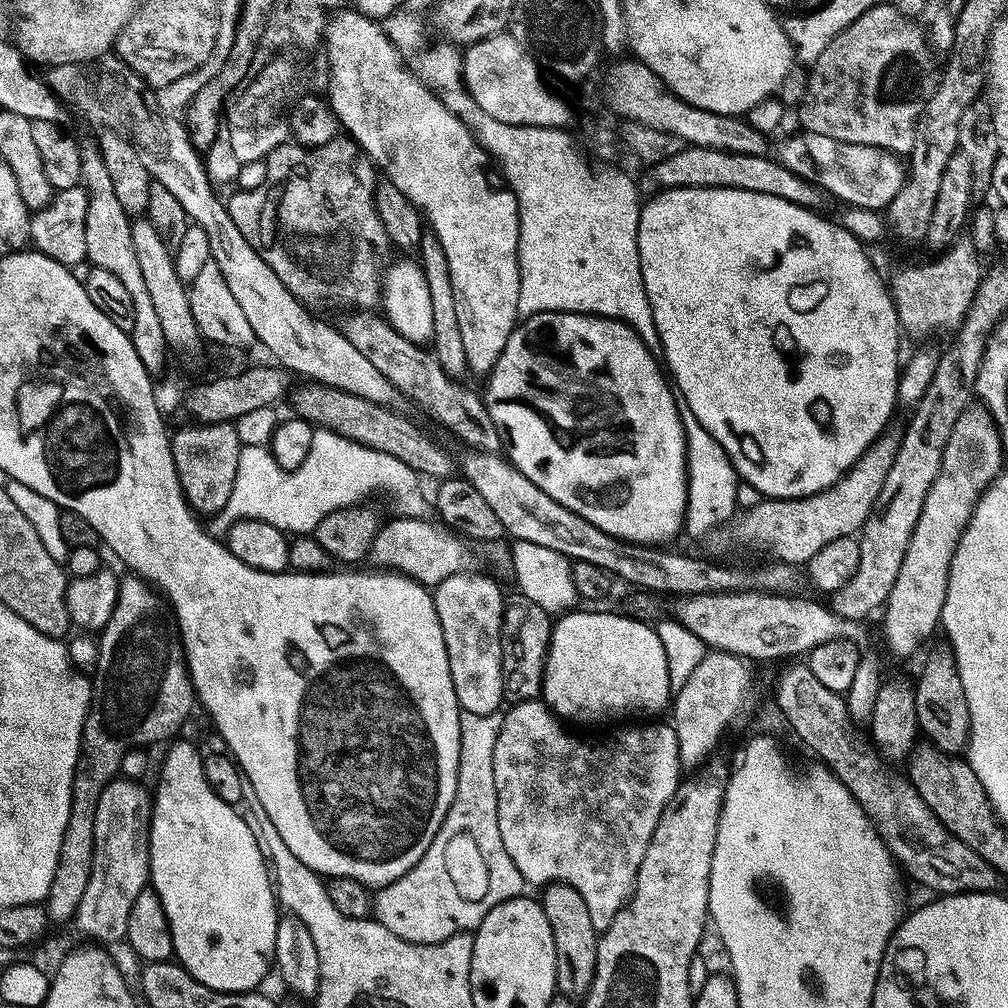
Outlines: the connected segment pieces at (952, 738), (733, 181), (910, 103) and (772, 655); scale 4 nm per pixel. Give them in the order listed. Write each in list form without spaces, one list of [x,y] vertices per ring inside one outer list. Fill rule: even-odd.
[[[947,647],[938,649],[928,660],[928,664],[925,666],[919,682],[915,683],[915,689],[916,689],[916,696],[915,696],[915,708],[918,710],[918,720],[919,720],[919,726],[921,729],[921,733],[926,737],[928,736],[931,740],[929,740],[933,747],[939,748],[941,752],[945,752],[948,755],[959,755],[960,753],[963,753],[967,749],[968,741],[971,739],[971,730],[972,730],[972,719],[970,718],[970,712],[969,712],[969,702],[966,698],[966,692],[965,687],[962,686],[962,680],[961,680],[961,674],[960,670],[957,668],[957,662],[956,662],[956,655],[954,652],[952,652],[951,649],[948,649]]]
[[[690,146],[664,163],[649,167],[638,187],[643,197],[651,198],[676,188],[728,188],[746,190],[748,193],[766,194],[767,197],[782,198],[800,208],[818,208],[826,194],[813,181],[804,179],[785,168],[778,161],[766,161],[754,154],[734,154],[712,148]]]
[[[882,2],[877,8],[871,8],[865,16],[858,18],[858,22],[851,24],[841,36],[834,38],[834,42],[830,42],[830,46],[826,46],[822,58],[818,58],[818,62],[811,69],[812,96],[816,99],[816,112],[828,123],[827,131],[842,141],[858,143],[862,146],[884,148],[900,158],[911,157],[918,145],[918,141],[921,139],[922,125],[929,115],[931,100],[935,98],[936,91],[940,86],[942,65],[940,66],[939,62],[936,61],[936,57],[938,57],[938,52],[933,48],[924,25],[907,17],[906,14],[900,13],[892,2]]]
[[[724,592],[724,593],[702,593],[700,595],[689,595],[683,597],[679,602],[680,605],[676,608],[675,619],[686,630],[690,630],[690,634],[694,634],[703,642],[709,649],[717,652],[729,652],[735,656],[743,656],[749,662],[757,662],[756,660],[782,660],[790,656],[792,658],[804,658],[814,651],[818,646],[826,646],[835,640],[850,640],[855,641],[857,625],[850,620],[844,620],[841,616],[836,615],[829,607],[820,604],[815,604],[814,601],[808,600],[809,598],[797,598],[794,596],[777,596],[774,592]]]

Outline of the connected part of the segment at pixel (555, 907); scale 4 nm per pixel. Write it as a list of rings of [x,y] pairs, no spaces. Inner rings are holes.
[[[550,884],[542,892],[544,913],[554,930],[554,950],[556,951],[556,987],[559,995],[566,1000],[583,1001],[592,988],[598,966],[600,936],[590,922],[590,910],[582,902],[582,894],[569,884]]]

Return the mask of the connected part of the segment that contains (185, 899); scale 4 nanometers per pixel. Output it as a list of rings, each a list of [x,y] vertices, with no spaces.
[[[175,744],[171,745],[173,748],[169,750],[168,757],[164,760],[164,769],[160,772],[160,785],[154,788],[150,884],[166,910],[166,918],[170,922],[170,930],[176,947],[174,956],[180,967],[185,968],[195,980],[202,982],[202,986],[210,986],[219,992],[255,992],[261,987],[260,983],[268,976],[268,964],[270,968],[270,961],[276,954],[278,926],[282,919],[282,912],[278,907],[278,896],[274,891],[274,880],[270,875],[270,866],[262,858],[262,850],[258,850],[258,842],[254,842],[254,834],[250,834],[250,826],[246,826],[246,822],[242,822],[239,811],[233,805],[222,802],[222,798],[218,798],[218,794],[214,794],[210,782],[206,782],[205,757],[200,756],[199,750],[192,744]]]

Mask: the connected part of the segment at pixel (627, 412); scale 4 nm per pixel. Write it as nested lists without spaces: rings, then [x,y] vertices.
[[[495,368],[487,377],[486,403],[488,413],[506,445],[506,456],[539,490],[570,510],[598,530],[627,545],[668,544],[676,540],[686,528],[688,519],[688,434],[684,431],[684,416],[677,393],[661,368]]]

